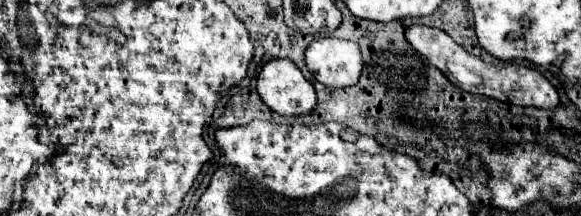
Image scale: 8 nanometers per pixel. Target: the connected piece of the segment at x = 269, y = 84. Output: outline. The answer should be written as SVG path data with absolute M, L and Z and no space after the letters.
M288 58L266 62L256 88L260 98L278 114L300 116L310 114L316 108L312 82L308 82L300 68Z

